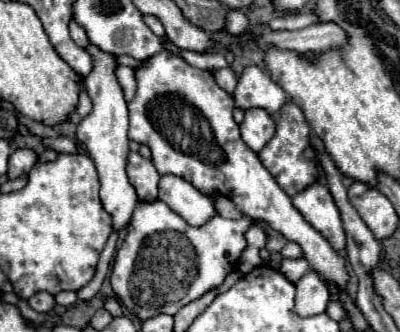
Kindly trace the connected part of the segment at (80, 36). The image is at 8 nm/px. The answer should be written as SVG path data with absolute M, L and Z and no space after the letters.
M71 20L71 24L69 24L69 30L71 30L71 38L73 38L73 42L75 42L79 48L87 48L87 46L89 46L89 40L87 40L85 30L83 30L81 26L77 26L73 20Z

